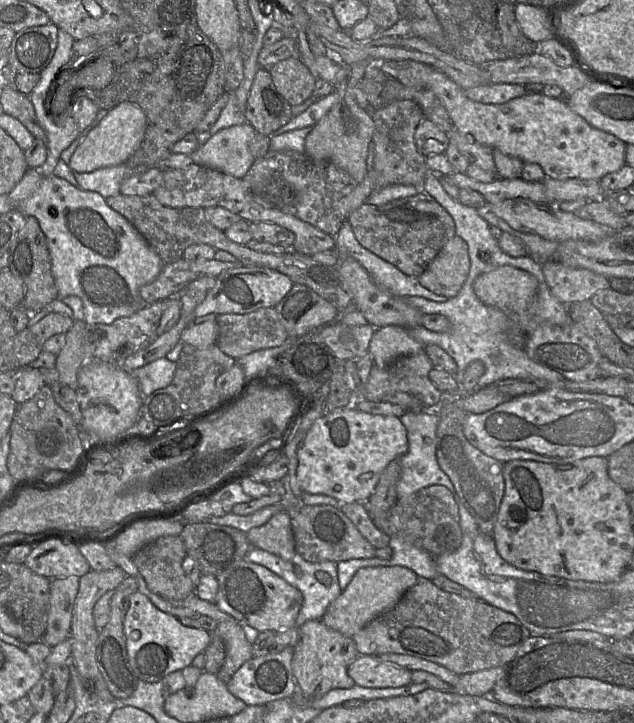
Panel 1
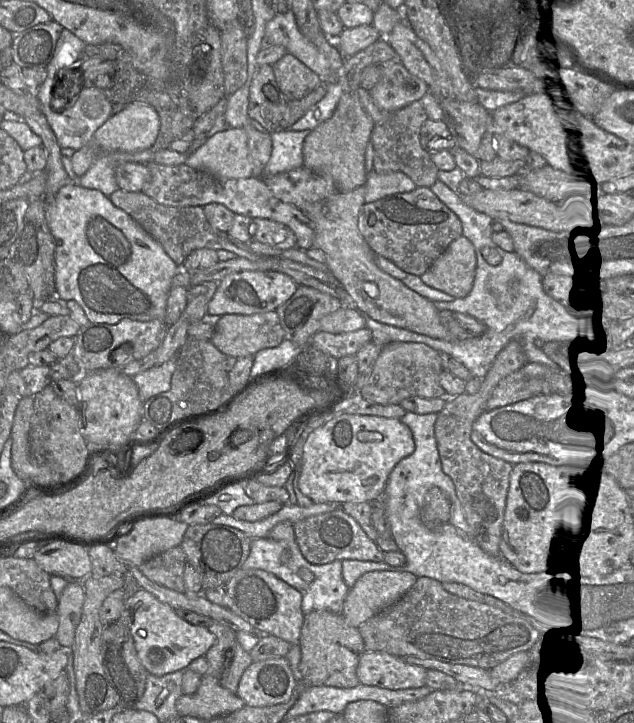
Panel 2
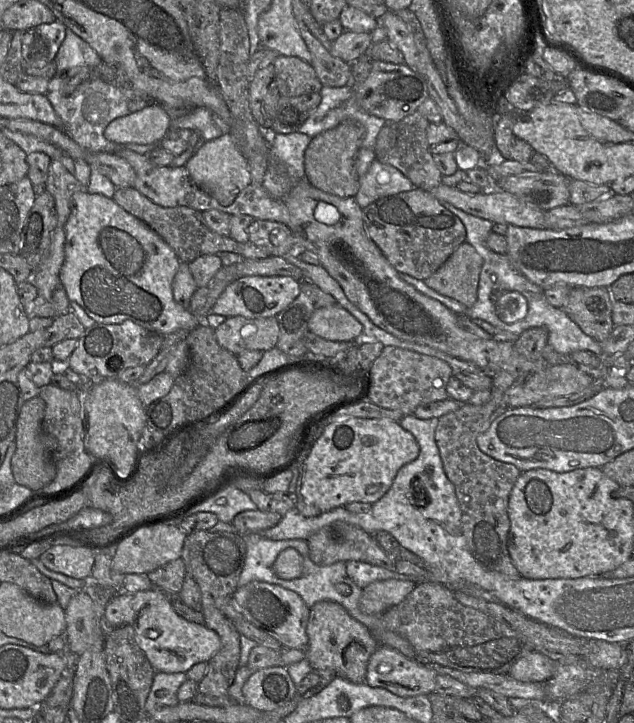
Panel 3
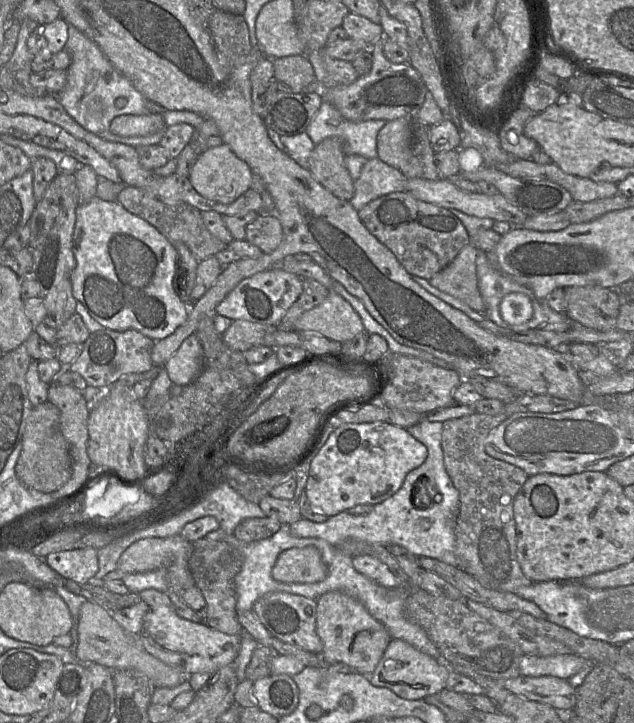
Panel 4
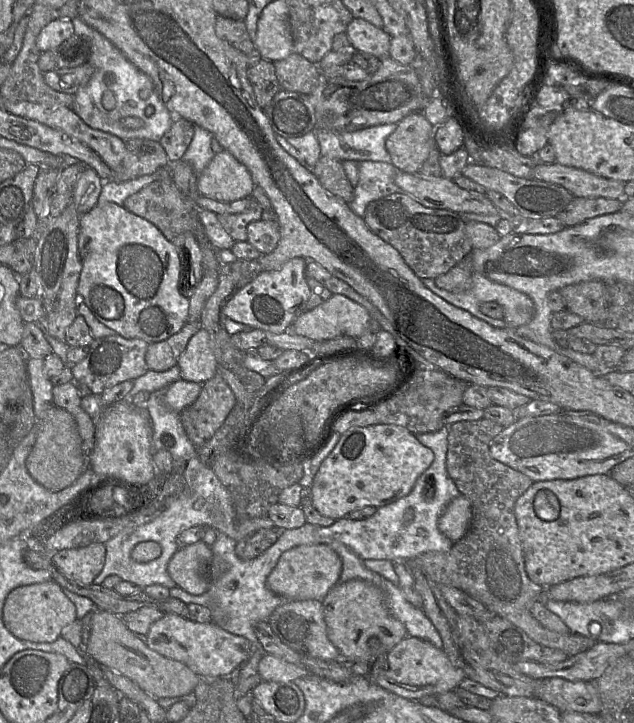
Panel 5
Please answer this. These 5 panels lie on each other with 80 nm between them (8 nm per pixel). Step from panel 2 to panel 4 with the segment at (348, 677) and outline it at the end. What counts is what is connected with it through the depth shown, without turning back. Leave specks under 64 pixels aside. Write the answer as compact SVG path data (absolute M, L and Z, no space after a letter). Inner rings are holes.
M331 591L317 599L316 632L323 643L320 655L326 665L344 663L353 671L370 676L392 640L385 626L357 599Z

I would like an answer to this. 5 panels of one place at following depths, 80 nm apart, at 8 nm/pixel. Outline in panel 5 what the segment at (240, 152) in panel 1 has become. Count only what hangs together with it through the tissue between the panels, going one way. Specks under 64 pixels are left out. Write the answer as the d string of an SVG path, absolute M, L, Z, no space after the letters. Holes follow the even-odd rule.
M226 150L216 153L197 176L200 195L221 202L250 197L253 187L248 169Z

